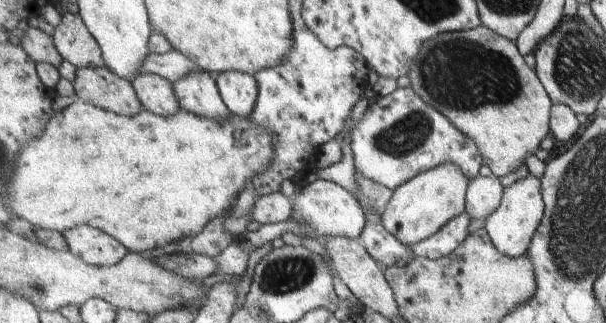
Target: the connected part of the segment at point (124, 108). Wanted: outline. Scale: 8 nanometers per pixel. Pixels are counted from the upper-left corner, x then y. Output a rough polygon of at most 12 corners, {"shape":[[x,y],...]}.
{"shape":[[106,65],[77,68],[78,99],[131,116],[144,109],[133,81]]}

